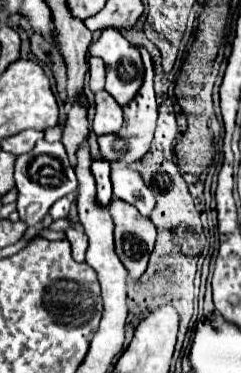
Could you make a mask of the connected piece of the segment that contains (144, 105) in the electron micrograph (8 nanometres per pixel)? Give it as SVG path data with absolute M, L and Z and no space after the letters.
M139 48L139 52L141 52L143 64L145 64L145 82L143 82L143 88L139 90L139 94L129 104L123 106L125 128L121 134L99 136L99 150L101 150L103 158L109 162L125 160L129 164L129 162L143 158L151 148L151 140L153 140L153 132L155 132L155 124L157 124L157 102L155 102L155 90L153 90L153 62L145 48Z

